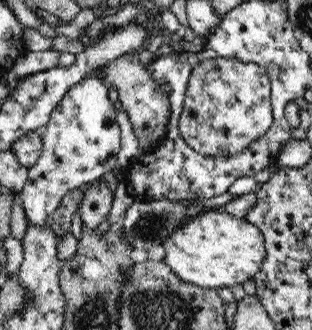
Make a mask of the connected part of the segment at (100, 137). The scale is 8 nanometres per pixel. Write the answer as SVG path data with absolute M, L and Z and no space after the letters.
M102 68L94 76L88 76L80 84L72 86L71 90L61 99L56 110L52 112L50 122L41 131L43 148L40 158L28 169L24 186L18 191L26 220L32 228L44 228L44 226L51 225L56 208L68 192L78 189L82 184L93 182L102 174L110 173L117 166L121 130L116 122L115 106L107 97L108 88L99 79L101 70Z

